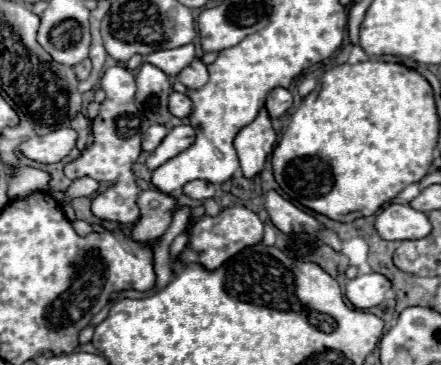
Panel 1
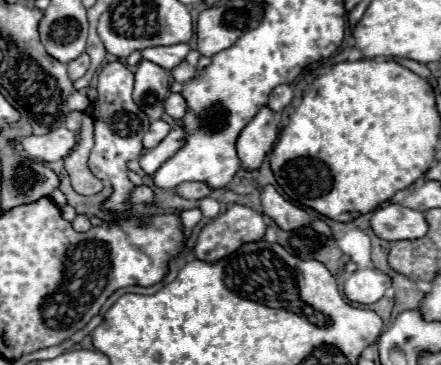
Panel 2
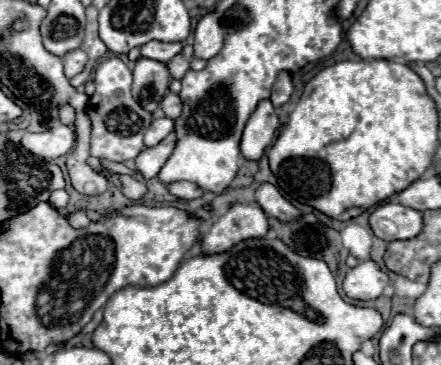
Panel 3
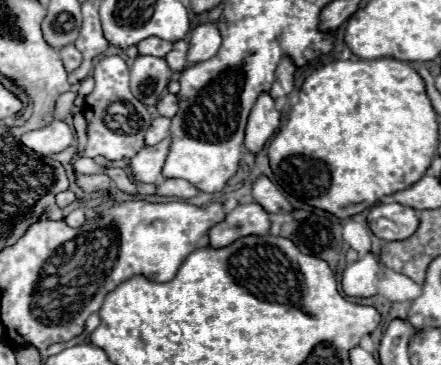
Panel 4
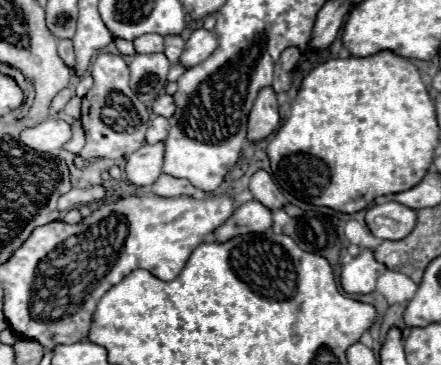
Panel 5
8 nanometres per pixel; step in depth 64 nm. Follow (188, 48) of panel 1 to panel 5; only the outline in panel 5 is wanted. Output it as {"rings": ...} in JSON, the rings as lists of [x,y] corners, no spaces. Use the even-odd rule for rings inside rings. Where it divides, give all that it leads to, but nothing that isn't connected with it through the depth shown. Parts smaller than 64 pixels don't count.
{"rings":[[[144,34],[134,40],[138,54],[152,54],[164,50],[164,38],[160,34]]]}

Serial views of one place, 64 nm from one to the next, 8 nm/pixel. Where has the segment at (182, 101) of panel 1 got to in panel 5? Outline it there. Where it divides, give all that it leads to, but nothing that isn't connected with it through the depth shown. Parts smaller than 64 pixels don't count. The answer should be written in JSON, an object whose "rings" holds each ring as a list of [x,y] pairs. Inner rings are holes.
{"rings":[[[162,94],[162,96],[158,96],[154,100],[154,106],[152,108],[154,108],[154,114],[164,116],[164,118],[170,118],[174,114],[174,110],[176,110],[176,104],[174,104],[174,98],[170,94]]]}

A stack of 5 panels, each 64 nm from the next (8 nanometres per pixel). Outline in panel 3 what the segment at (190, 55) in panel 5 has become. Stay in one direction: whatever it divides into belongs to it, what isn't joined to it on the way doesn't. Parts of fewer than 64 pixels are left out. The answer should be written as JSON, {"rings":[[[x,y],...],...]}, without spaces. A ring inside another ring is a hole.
{"rings":[[[234,4],[226,12],[208,12],[200,18],[194,34],[194,54],[196,58],[210,60],[224,48],[224,36],[238,32],[248,24],[250,16],[246,8]]]}

